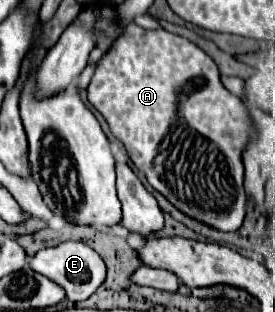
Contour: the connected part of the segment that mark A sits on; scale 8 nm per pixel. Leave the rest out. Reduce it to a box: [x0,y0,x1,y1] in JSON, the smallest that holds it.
[88,22,250,232]

